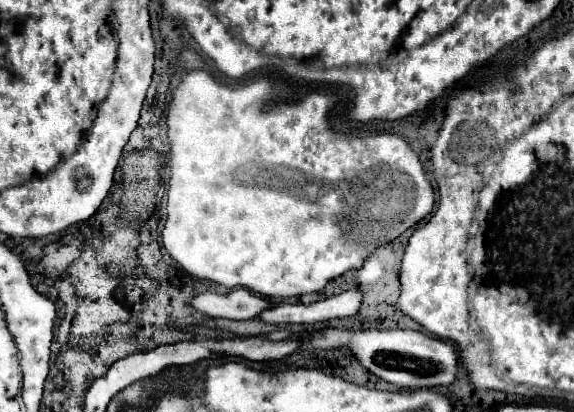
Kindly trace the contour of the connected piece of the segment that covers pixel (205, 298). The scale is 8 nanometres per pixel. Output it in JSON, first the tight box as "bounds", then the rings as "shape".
{"bounds":[191,289,273,319],"shape":[[[233,289],[231,293],[225,293],[225,295],[217,295],[209,291],[201,293],[191,299],[191,307],[195,307],[199,313],[205,313],[209,317],[253,319],[263,309],[273,307],[273,303],[249,293],[247,289]]]}

